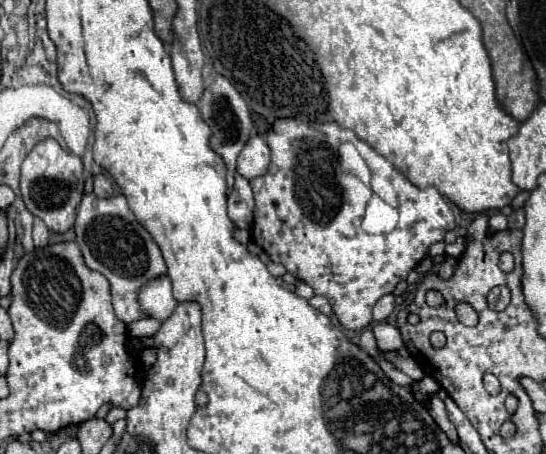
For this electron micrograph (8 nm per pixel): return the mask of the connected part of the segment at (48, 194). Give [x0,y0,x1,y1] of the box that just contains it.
[20,139,84,233]

